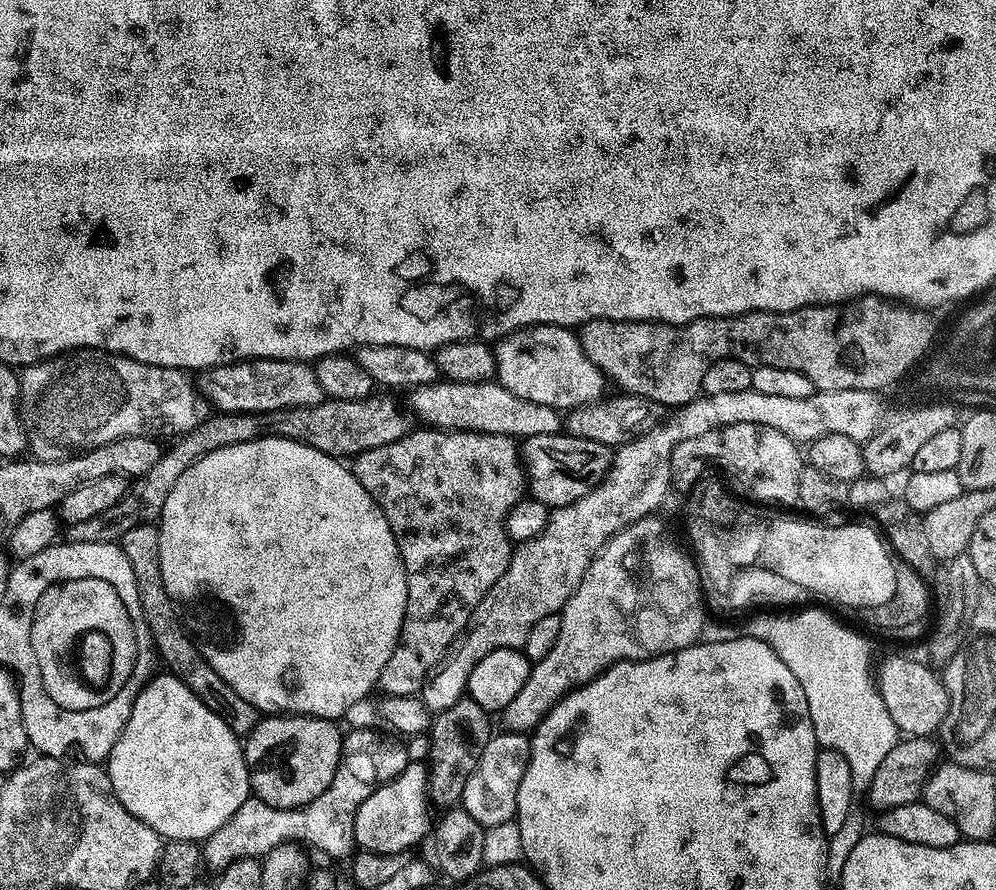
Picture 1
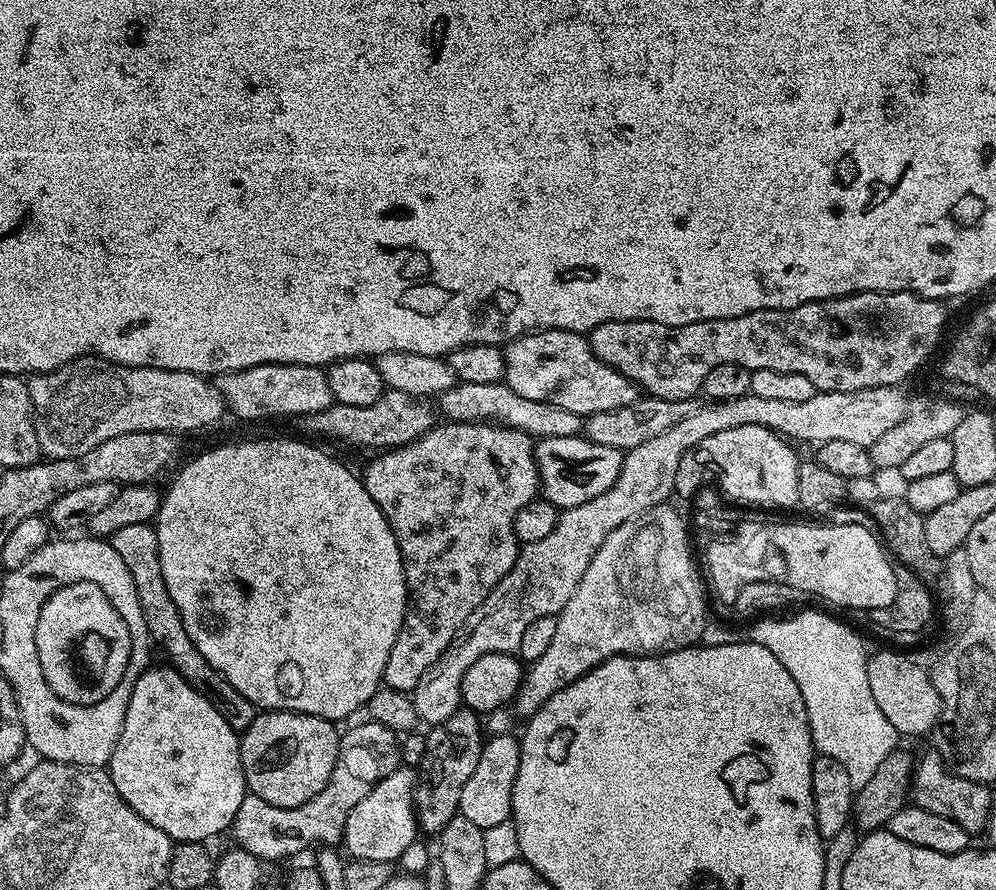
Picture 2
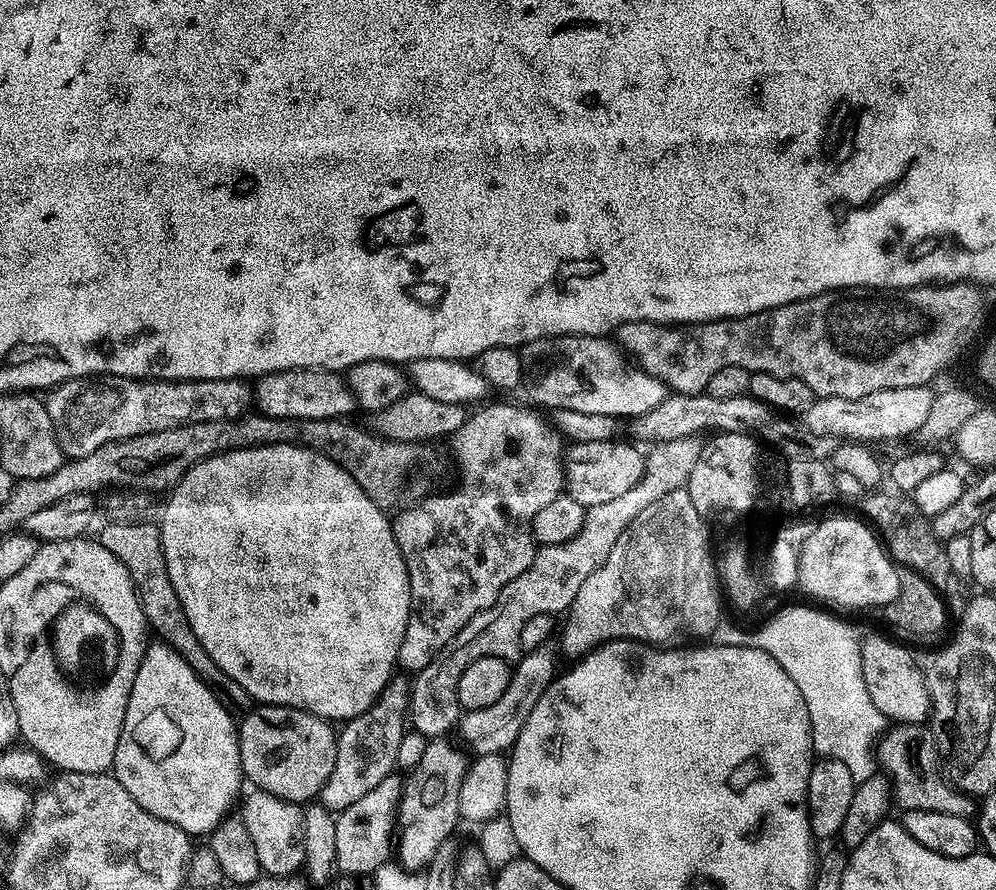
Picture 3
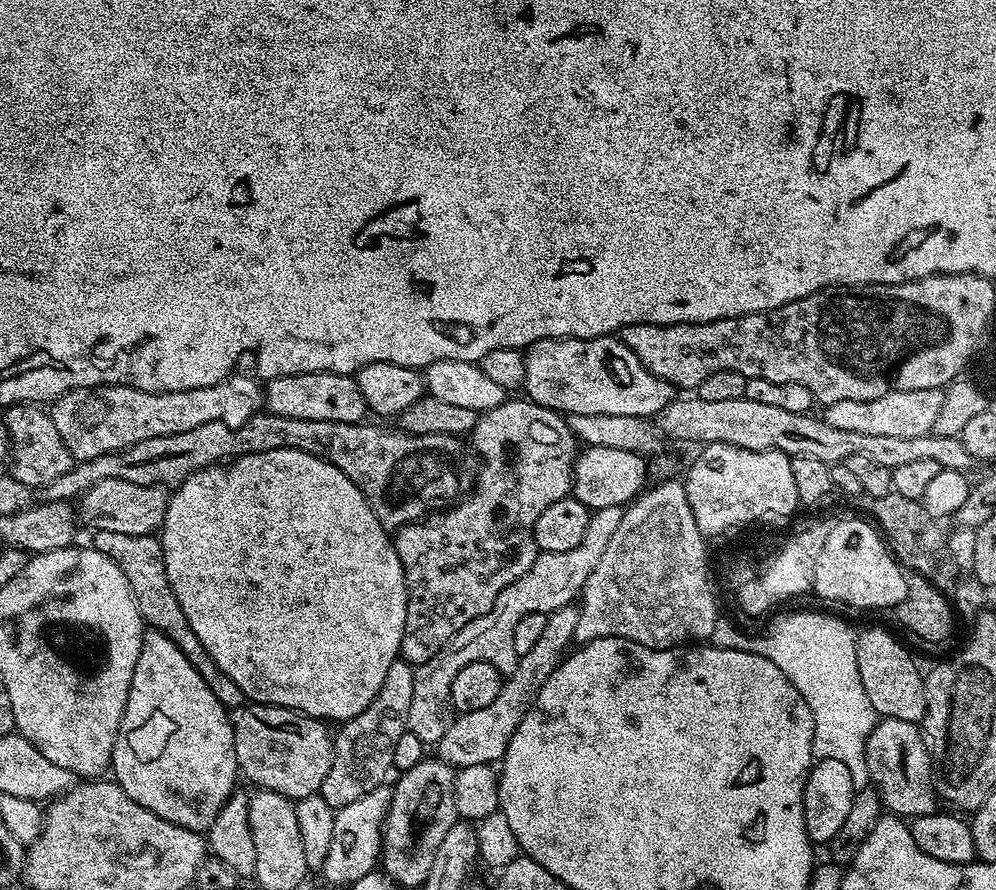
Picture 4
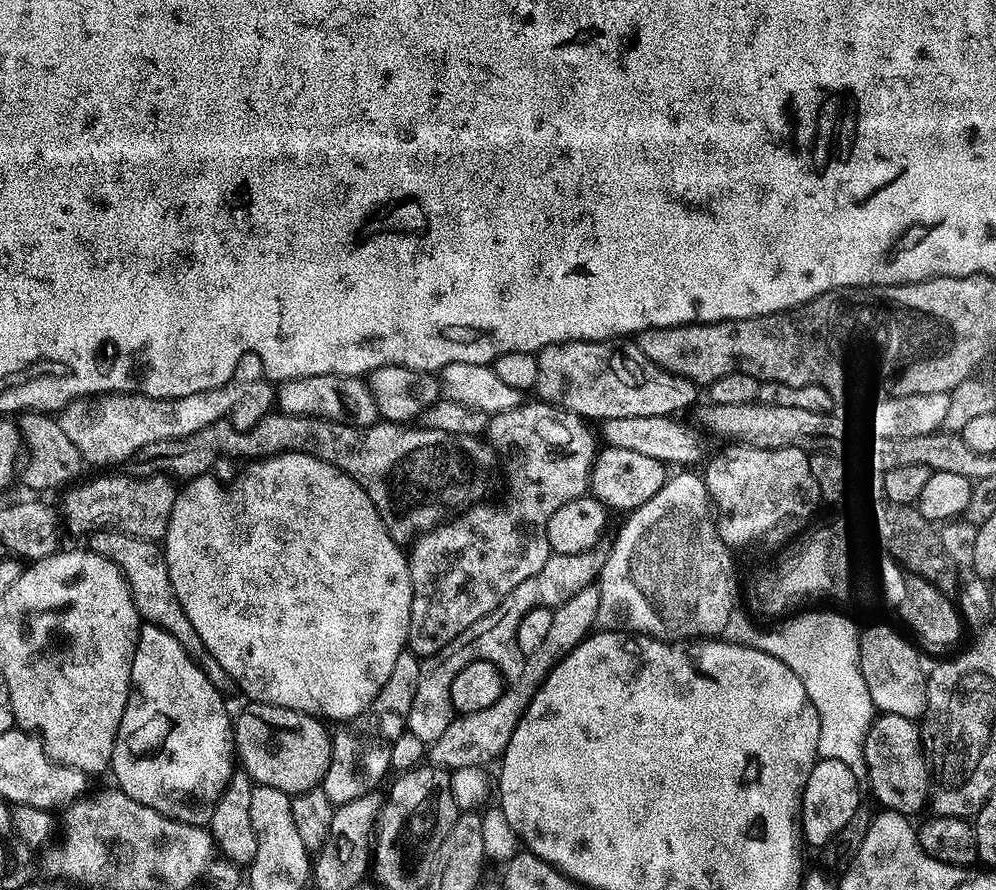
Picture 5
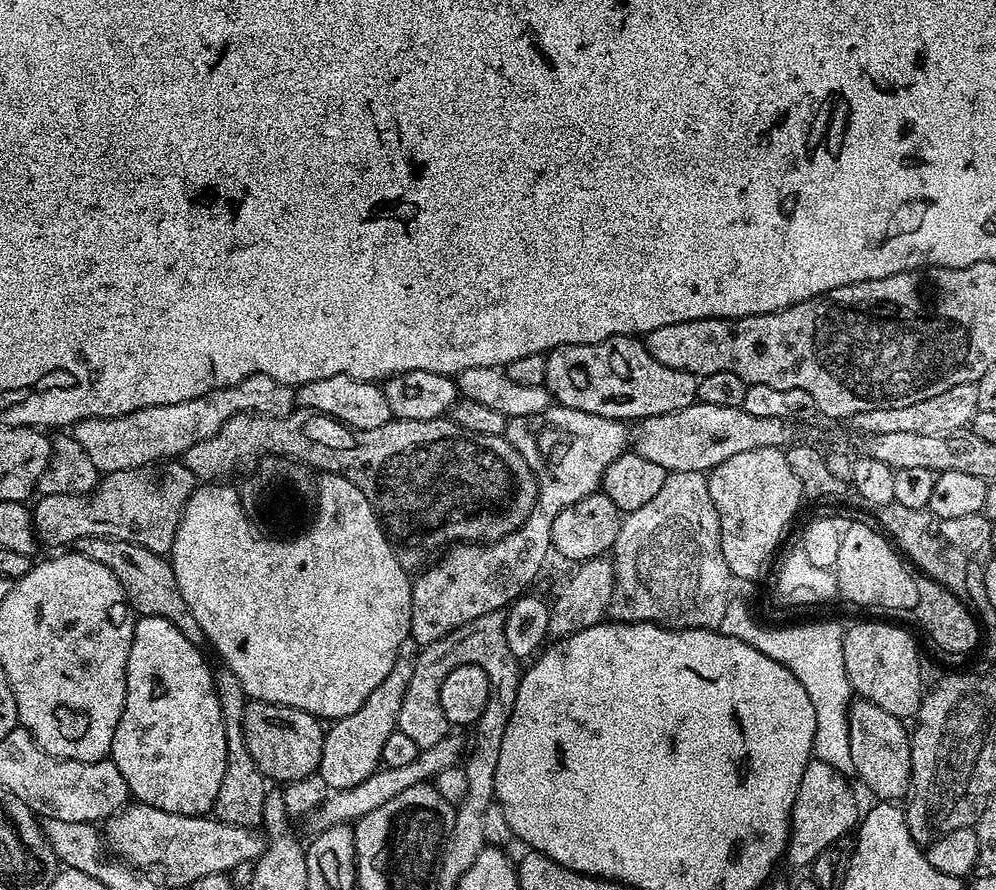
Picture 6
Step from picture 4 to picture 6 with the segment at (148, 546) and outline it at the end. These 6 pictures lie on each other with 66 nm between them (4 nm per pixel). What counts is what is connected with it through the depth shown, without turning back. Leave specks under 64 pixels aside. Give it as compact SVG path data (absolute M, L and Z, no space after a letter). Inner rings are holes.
M101 536L78 538L74 548L86 558L102 562L120 579L124 597L128 599L133 613L140 616L164 616L174 626L178 626L178 630L182 630L190 643L197 646L205 643L202 626L194 622L194 614L190 614L190 606L186 606L182 590L178 590L178 582L174 582L172 565L161 553L146 550L134 542L122 542Z

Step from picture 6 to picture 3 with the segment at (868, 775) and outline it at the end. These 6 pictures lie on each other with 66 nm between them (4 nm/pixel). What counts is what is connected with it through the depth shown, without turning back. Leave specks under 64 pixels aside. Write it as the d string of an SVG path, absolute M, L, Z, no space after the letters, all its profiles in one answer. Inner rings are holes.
M896 724L885 731L882 739L878 744L878 764L892 781L892 795L897 805L901 804L904 810L938 810L938 814L956 814L958 818L972 818L977 815L978 804L973 797L966 792L961 792L958 788L953 788L951 783L939 771L932 772L928 764L923 764L918 757L912 756L912 748L933 747L933 739L927 727L919 724Z

